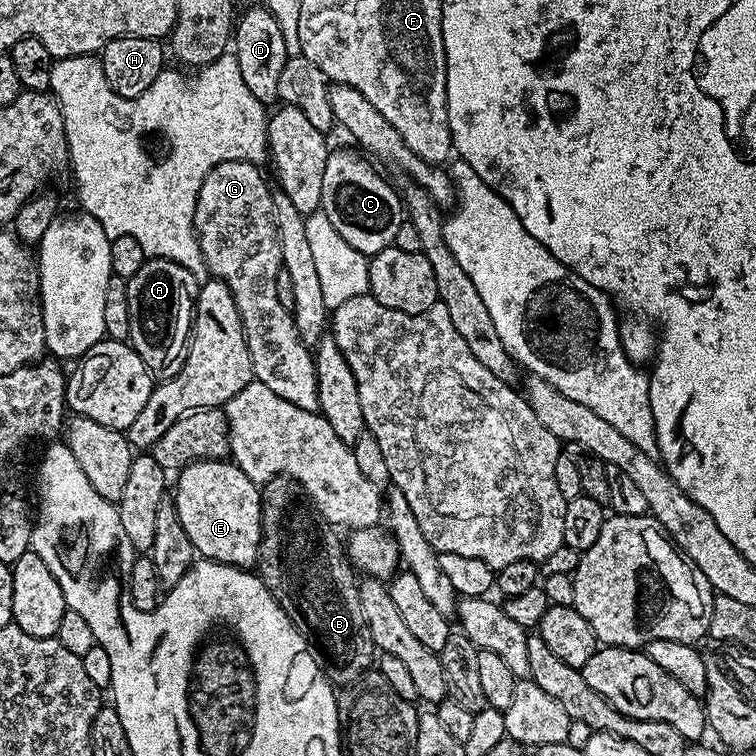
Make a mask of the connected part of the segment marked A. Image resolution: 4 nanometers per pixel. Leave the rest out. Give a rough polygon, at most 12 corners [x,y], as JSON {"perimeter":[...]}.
{"perimeter":[[153,256],[128,279],[127,343],[157,381],[182,370],[198,277]]}

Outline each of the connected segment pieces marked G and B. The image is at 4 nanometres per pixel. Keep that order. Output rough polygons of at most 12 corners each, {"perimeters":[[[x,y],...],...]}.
{"perimeters":[[[222,162],[194,210],[234,294],[255,383],[319,412],[316,362],[278,302],[261,169]],[[260,488],[258,575],[333,686],[373,667],[341,533]]]}

